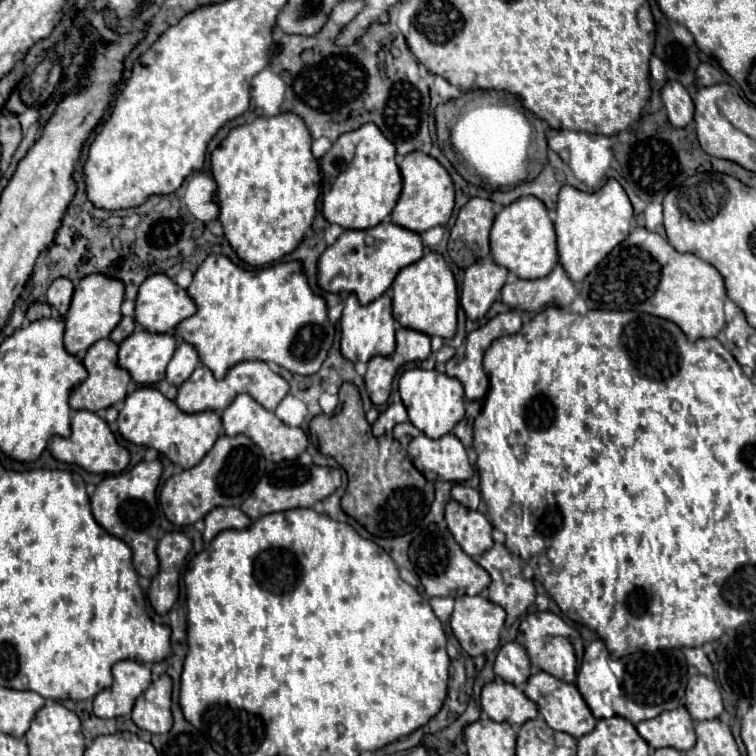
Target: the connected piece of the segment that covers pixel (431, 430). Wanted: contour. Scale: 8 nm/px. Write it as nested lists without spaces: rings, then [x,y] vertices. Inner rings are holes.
[[[407,369],[399,377],[399,393],[403,399],[403,405],[407,407],[409,421],[427,437],[439,439],[447,433],[453,431],[457,421],[463,419],[465,415],[465,405],[463,405],[463,385],[457,379],[451,379],[445,373],[439,371],[427,371],[427,369]]]

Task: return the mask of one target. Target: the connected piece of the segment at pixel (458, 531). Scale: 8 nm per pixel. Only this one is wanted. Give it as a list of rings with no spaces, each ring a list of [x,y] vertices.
[[[449,501],[445,509],[445,519],[455,541],[467,555],[477,557],[493,547],[493,527],[481,511],[471,511],[457,501]]]

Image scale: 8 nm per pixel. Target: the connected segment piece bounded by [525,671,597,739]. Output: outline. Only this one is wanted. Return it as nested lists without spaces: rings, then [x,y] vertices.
[[[539,671],[539,673],[535,673],[535,675],[529,677],[529,681],[525,685],[525,695],[531,701],[537,703],[539,713],[543,715],[543,719],[547,721],[547,725],[551,729],[555,729],[555,731],[563,731],[563,733],[579,739],[579,737],[583,737],[583,735],[587,735],[587,733],[591,733],[595,729],[597,719],[593,717],[591,709],[587,707],[585,699],[581,697],[579,689],[573,683],[565,683],[565,681],[553,677],[553,675],[545,673],[545,671]]]

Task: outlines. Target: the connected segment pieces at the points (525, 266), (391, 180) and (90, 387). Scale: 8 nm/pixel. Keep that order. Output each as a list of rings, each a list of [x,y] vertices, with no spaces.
[[[521,197],[497,213],[491,227],[491,255],[497,265],[525,279],[545,277],[545,273],[549,273],[549,269],[557,265],[555,229],[545,205],[539,199]]]
[[[367,123],[363,127],[359,127],[357,131],[349,131],[343,133],[331,147],[331,151],[327,155],[323,155],[321,159],[321,173],[323,173],[323,217],[329,223],[337,223],[343,229],[371,229],[379,223],[383,223],[385,219],[389,219],[399,193],[401,193],[401,173],[399,167],[395,163],[395,147],[391,141],[387,141],[383,137],[383,133],[379,131],[377,125]]]
[[[101,339],[87,351],[87,355],[83,357],[83,365],[85,365],[89,377],[69,397],[71,409],[75,409],[75,411],[79,411],[79,409],[101,411],[101,409],[107,409],[107,407],[115,405],[117,401],[125,399],[127,385],[129,385],[131,377],[129,377],[129,373],[125,369],[117,367],[117,349],[119,347],[111,339]]]

